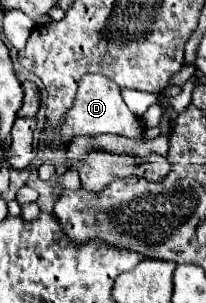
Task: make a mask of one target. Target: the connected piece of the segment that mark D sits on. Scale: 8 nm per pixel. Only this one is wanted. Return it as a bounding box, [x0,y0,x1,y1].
[61,74,143,142]

